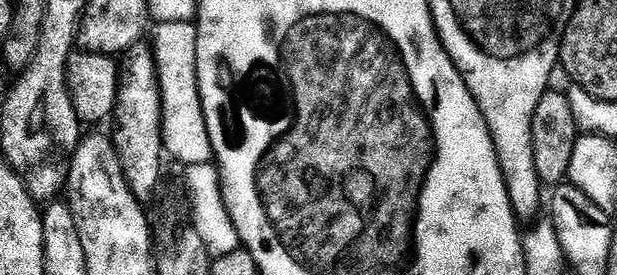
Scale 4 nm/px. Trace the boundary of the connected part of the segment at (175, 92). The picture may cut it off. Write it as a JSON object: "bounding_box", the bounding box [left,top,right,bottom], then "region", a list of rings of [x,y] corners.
{"bounding_box":[153,20,215,167],"region":[[[190,20],[165,22],[154,26],[153,52],[163,100],[163,147],[168,158],[180,161],[183,167],[210,162],[215,156],[205,123],[205,111],[197,79],[198,28]]]}

